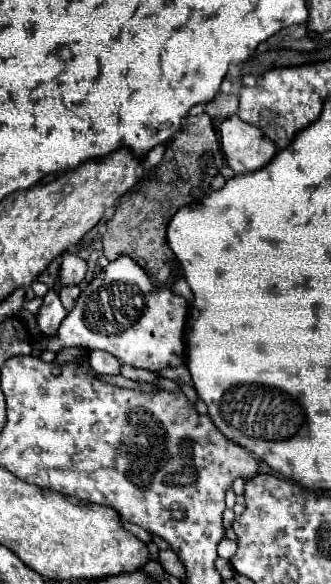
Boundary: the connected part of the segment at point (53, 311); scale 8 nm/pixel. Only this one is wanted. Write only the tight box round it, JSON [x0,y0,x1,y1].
[36,290,68,336]

